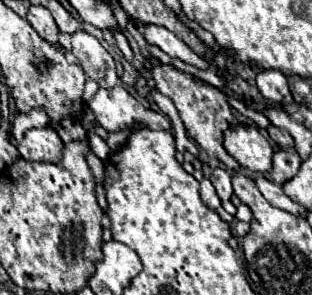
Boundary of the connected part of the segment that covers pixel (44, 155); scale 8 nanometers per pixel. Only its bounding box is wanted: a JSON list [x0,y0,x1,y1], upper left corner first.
[18,128,62,164]

